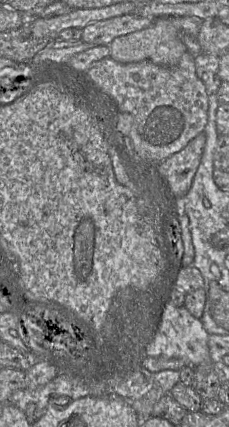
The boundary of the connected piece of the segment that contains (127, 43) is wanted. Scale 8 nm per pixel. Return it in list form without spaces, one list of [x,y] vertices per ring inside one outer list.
[[[196,17],[157,18],[151,26],[145,29],[115,38],[108,45],[110,58],[122,64],[149,60],[159,66],[175,66],[187,51],[187,46],[181,39],[181,34],[197,37],[203,20]]]

